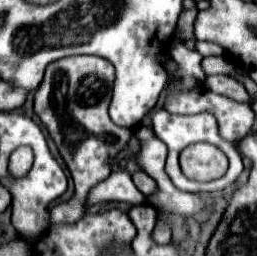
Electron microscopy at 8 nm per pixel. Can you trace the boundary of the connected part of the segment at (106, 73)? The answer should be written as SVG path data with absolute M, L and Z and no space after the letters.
M77 55L51 63L35 93L35 113L43 125L55 125L55 129L61 129L61 157L67 163L74 182L73 199L59 205L59 223L77 223L85 215L89 191L111 173L111 159L131 137L131 129L115 125L109 117L113 81L115 67L107 59Z

